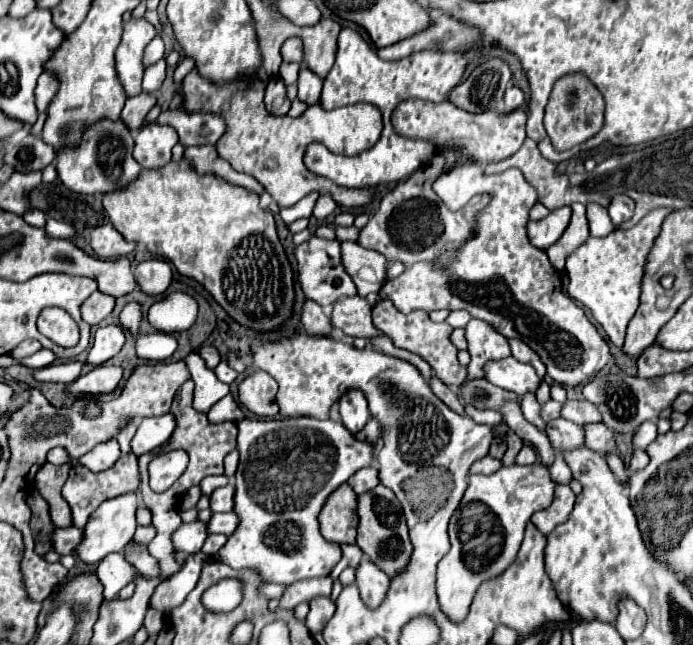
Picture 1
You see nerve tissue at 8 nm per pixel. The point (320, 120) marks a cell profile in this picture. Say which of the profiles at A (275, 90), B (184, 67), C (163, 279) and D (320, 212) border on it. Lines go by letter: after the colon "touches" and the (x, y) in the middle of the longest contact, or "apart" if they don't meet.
A: touches (264, 103)
B: touches (185, 75)
C: apart
D: touches (331, 196)

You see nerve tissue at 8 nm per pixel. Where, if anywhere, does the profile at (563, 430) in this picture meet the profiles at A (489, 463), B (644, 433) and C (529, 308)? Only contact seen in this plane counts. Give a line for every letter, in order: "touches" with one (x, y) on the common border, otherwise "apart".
A: apart
B: apart
C: apart

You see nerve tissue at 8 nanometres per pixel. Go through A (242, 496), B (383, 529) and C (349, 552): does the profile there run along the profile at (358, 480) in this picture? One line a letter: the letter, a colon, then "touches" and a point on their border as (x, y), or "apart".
A: touches (357, 471)
B: touches (370, 489)
C: apart

